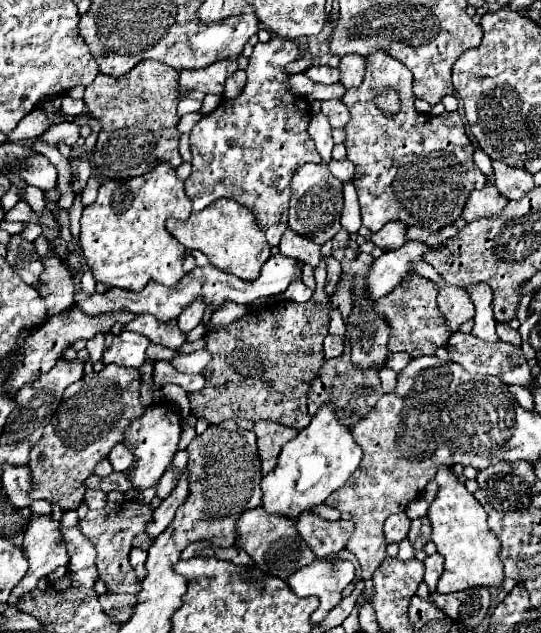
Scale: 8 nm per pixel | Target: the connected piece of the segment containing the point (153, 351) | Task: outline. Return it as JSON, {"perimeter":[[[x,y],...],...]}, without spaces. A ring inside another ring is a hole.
{"perimeter":[[[150,343],[150,347],[146,349],[146,355],[148,355],[148,359],[152,359],[152,361],[162,361],[162,359],[170,361],[170,357],[180,355],[180,353],[174,351],[174,349],[168,349],[168,347],[162,347],[162,345],[156,345],[156,343]]]}

